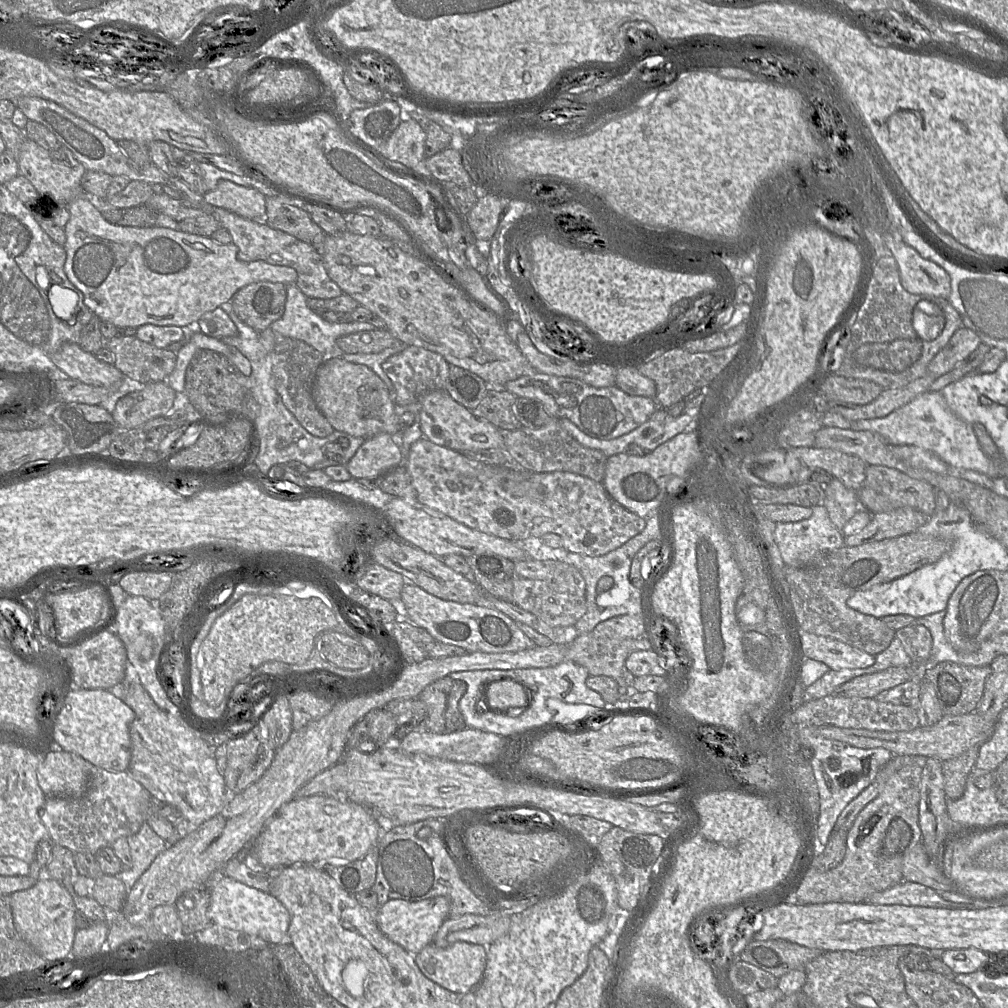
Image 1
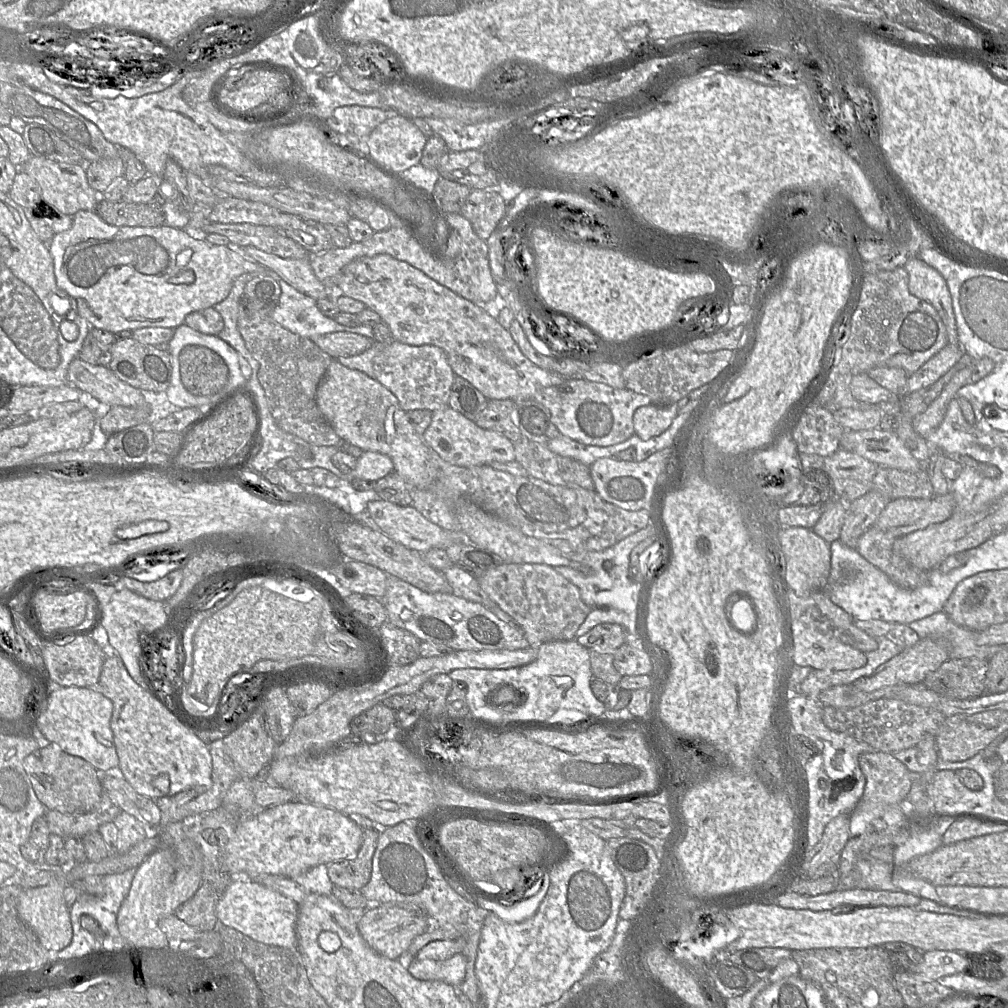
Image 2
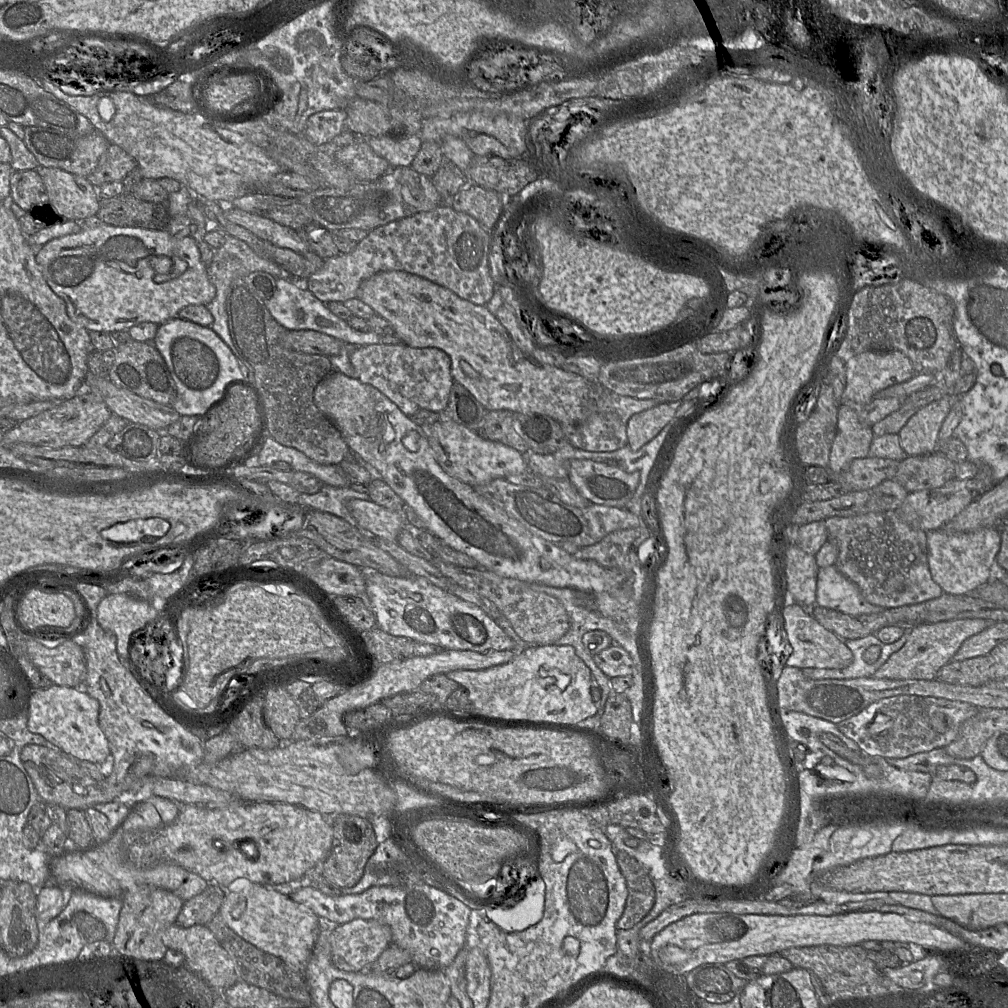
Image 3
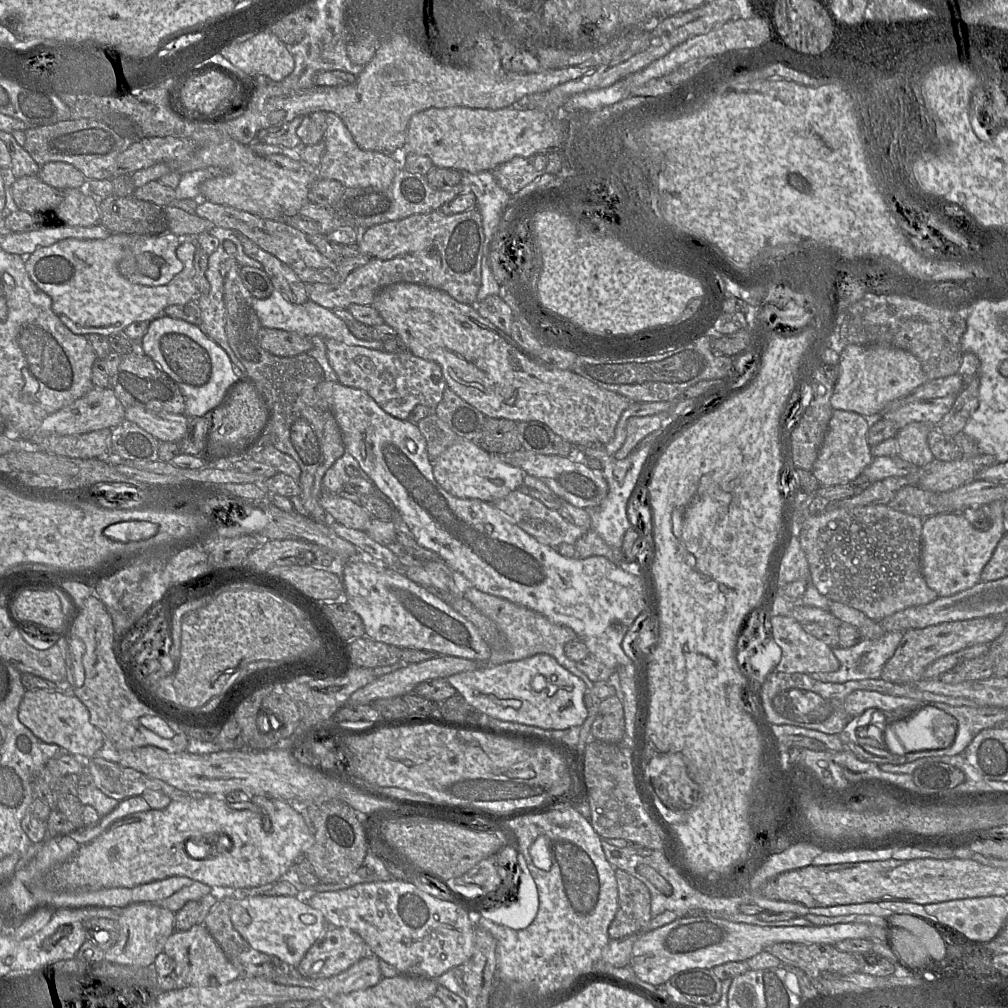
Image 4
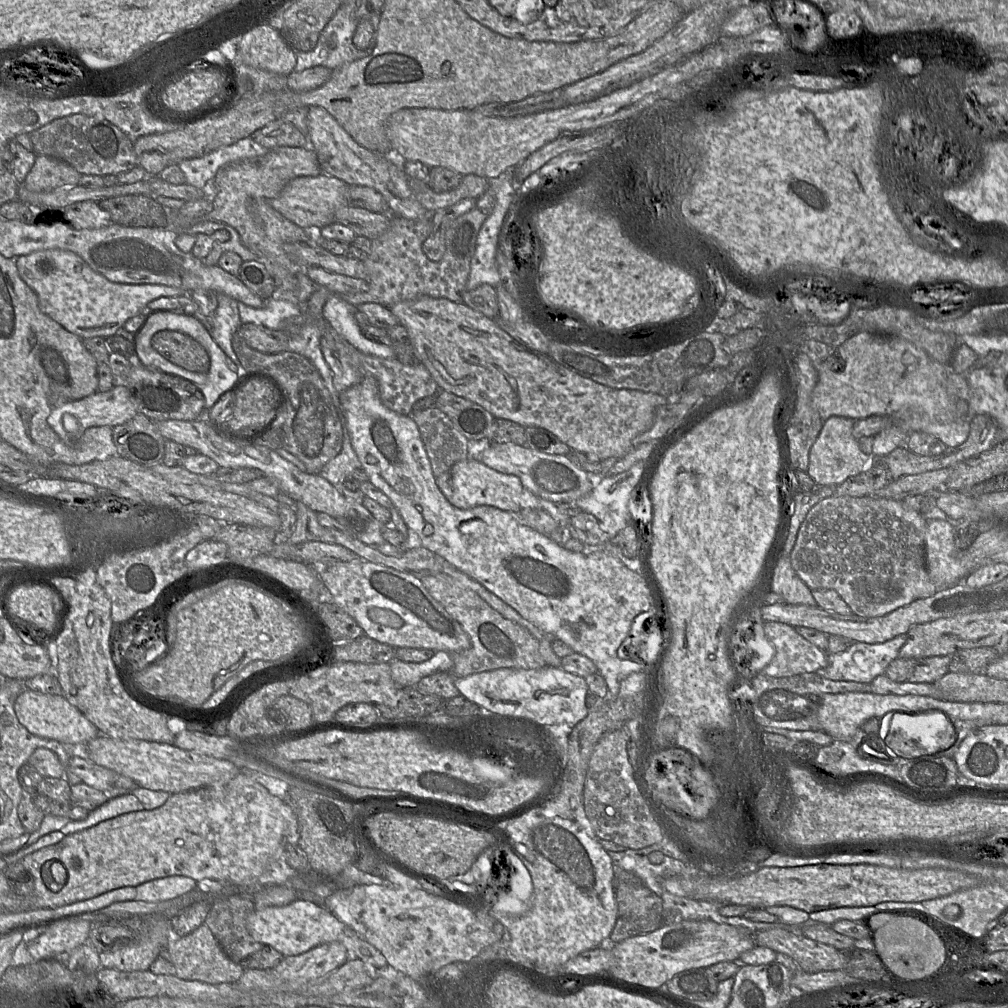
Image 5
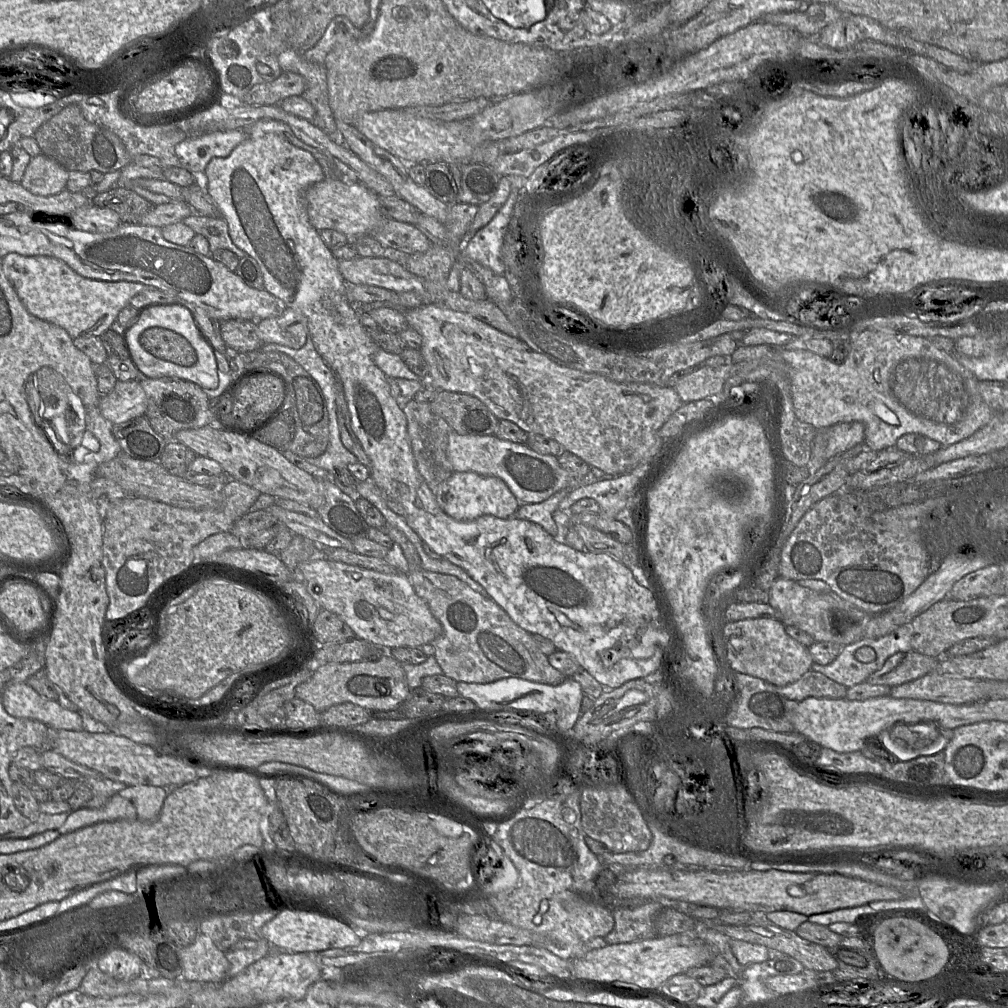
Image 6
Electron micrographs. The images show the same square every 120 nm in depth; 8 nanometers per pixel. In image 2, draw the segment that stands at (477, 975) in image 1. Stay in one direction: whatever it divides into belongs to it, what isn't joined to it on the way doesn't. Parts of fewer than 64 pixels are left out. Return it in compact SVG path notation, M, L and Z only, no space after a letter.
M457 953L445 960L414 959L407 970L416 979L446 982L459 987L466 974L467 959L462 953Z

